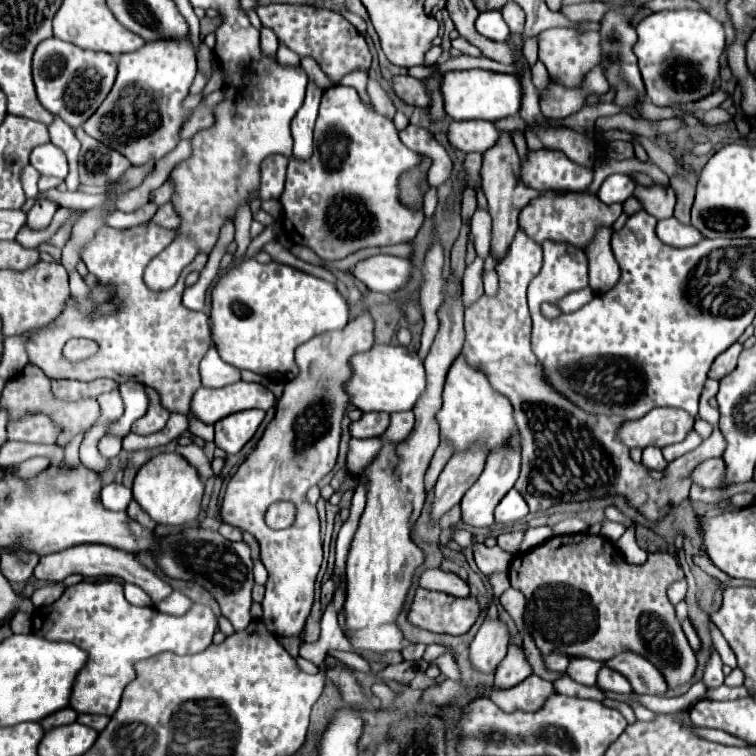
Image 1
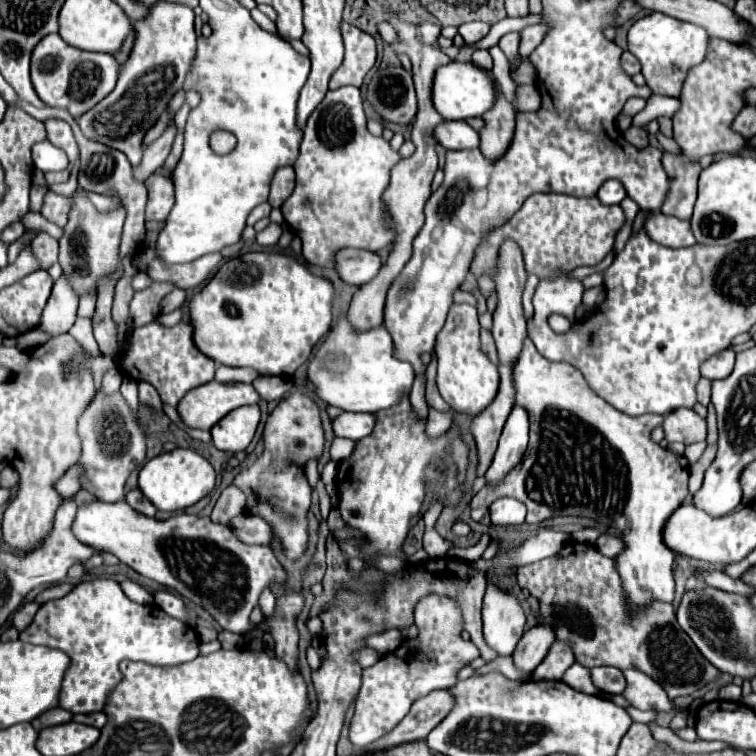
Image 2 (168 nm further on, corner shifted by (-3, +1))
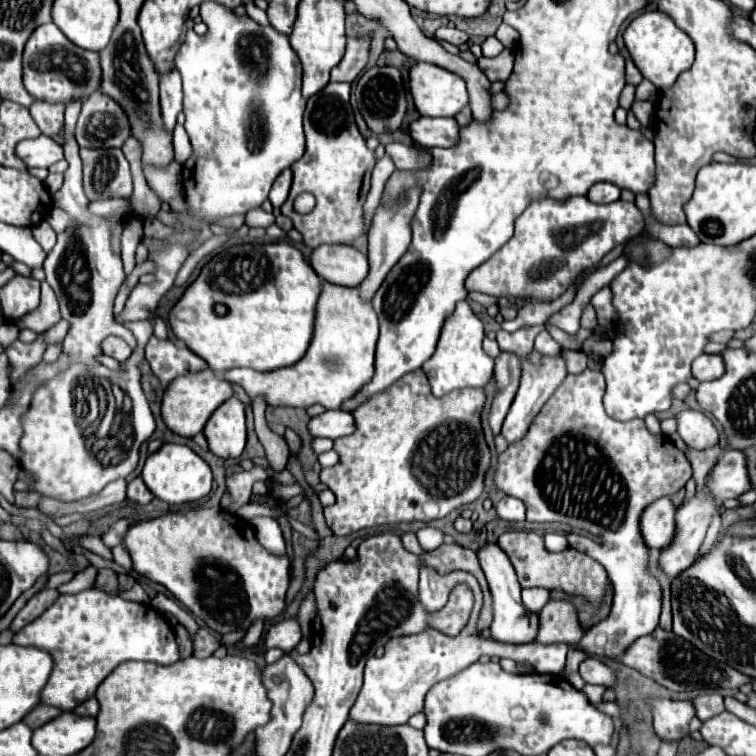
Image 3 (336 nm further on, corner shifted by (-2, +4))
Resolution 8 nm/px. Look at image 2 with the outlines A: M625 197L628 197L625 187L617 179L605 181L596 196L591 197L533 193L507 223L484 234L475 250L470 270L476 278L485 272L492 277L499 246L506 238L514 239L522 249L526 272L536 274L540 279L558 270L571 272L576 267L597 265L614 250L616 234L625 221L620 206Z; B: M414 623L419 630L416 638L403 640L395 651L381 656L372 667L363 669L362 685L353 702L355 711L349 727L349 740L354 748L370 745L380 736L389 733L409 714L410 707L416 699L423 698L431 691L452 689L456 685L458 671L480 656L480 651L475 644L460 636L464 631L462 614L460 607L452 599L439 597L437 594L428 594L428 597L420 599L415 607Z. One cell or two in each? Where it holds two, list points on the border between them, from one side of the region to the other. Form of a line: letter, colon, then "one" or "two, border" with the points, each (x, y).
A: two, border (596, 195), (604, 204), (619, 204)
B: one

